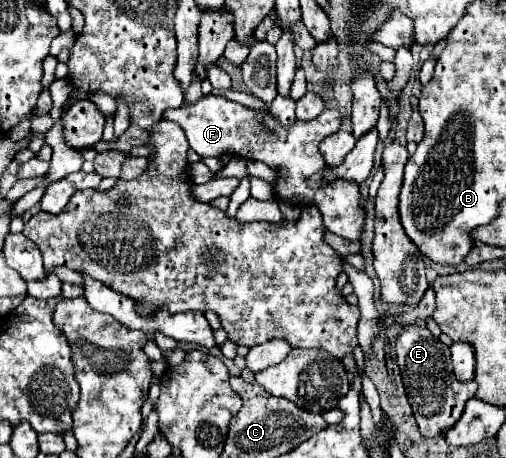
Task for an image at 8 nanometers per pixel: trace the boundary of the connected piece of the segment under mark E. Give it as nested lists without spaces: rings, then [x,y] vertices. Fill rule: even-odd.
[[[408,325],[406,329],[402,329],[396,339],[396,355],[406,395],[412,405],[422,437],[424,439],[442,437],[444,431],[450,429],[460,419],[466,401],[476,395],[476,381],[462,383],[456,379],[452,371],[450,349],[444,343],[440,343],[440,339],[436,339],[426,327]]]

